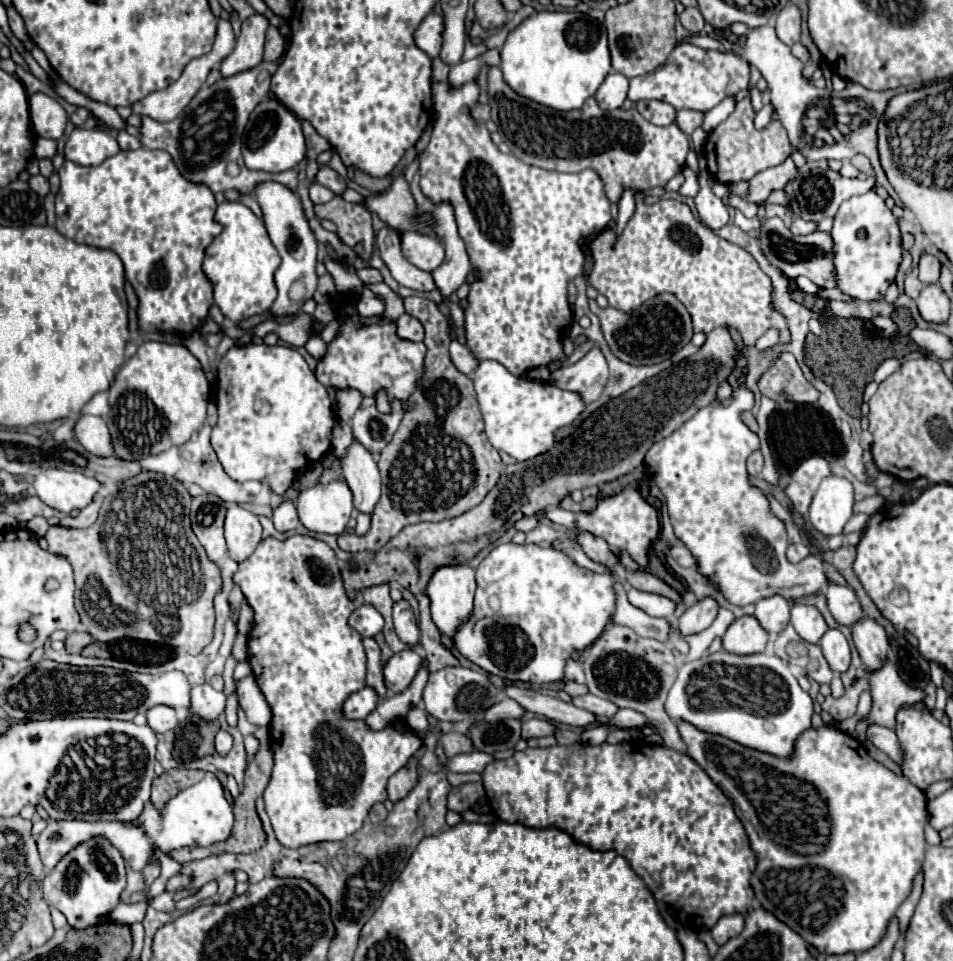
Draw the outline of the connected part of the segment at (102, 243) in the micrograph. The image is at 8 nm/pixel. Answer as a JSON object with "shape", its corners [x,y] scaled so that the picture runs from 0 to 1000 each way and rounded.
{"shape":[[[171,156],[125,158],[95,175],[68,166],[60,181],[64,185],[64,196],[58,204],[60,241],[83,254],[119,260],[127,268],[131,287],[146,310],[146,345],[182,345],[190,350],[205,345],[224,316],[224,298],[211,281],[215,258],[232,241],[232,235],[224,229],[228,216],[224,200],[217,194],[196,189]]]}

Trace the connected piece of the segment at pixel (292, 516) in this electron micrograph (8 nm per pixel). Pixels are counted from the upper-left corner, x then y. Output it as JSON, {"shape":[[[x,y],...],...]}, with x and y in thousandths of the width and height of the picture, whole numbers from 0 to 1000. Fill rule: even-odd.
{"shape":[[[297,520],[293,527],[289,527],[284,541],[293,554],[301,554],[314,547],[314,537],[307,520]]]}

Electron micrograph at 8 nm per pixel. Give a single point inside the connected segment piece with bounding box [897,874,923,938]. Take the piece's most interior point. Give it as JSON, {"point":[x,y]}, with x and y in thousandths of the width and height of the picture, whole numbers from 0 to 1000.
{"point":[950,948]}

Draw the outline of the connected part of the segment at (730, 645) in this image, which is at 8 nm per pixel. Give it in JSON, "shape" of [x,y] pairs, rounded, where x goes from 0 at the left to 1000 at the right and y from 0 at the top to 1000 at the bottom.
{"shape":[[[792,641],[773,643],[759,662],[759,674],[769,681],[794,681],[805,672],[807,660]]]}

